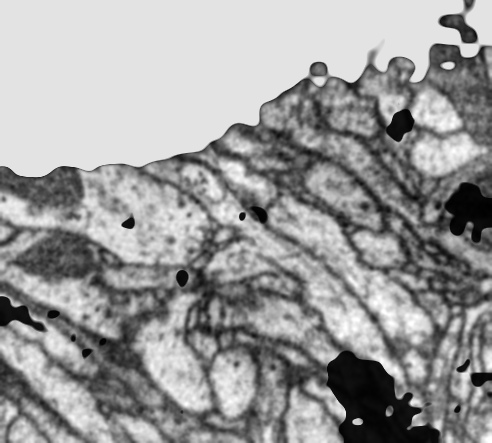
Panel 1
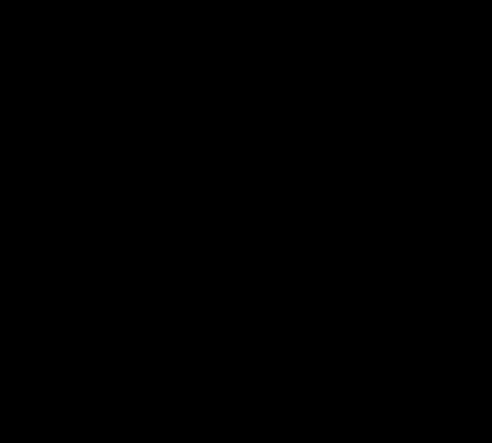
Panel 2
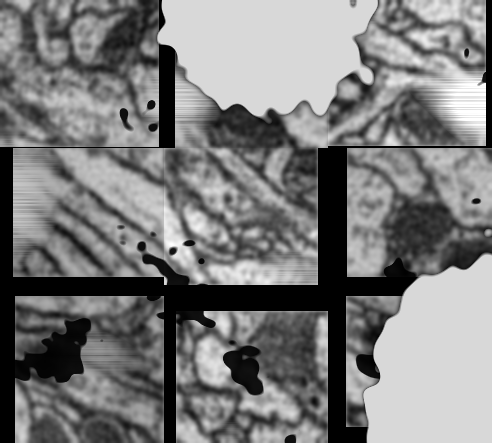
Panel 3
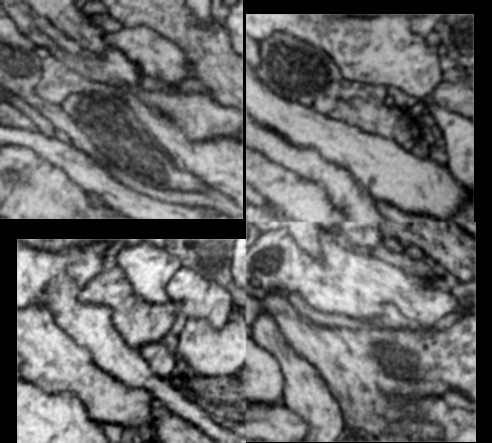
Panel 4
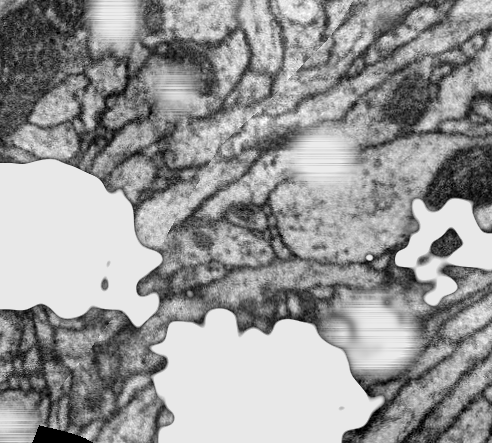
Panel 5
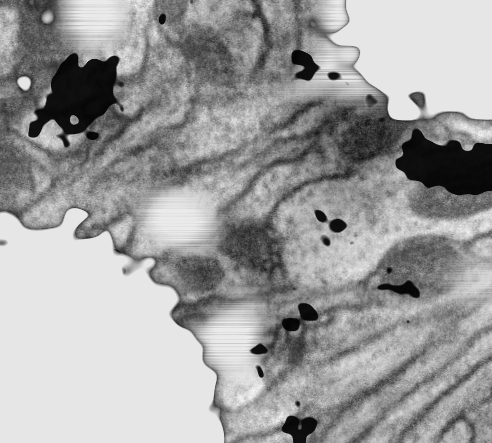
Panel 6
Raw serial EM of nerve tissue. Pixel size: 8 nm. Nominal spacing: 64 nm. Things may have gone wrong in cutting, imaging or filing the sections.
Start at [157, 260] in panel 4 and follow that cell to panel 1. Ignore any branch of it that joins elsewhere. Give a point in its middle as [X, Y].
[376, 79]

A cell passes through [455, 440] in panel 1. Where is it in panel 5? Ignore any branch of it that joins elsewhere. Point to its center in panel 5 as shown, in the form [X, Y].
[59, 415]

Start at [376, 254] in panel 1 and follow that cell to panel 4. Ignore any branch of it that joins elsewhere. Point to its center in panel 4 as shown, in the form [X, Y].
[356, 223]

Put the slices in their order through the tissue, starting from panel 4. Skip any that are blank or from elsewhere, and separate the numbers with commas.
4, 3, 6, 5, 1

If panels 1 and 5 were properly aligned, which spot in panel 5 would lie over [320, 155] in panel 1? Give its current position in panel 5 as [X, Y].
[153, 145]

